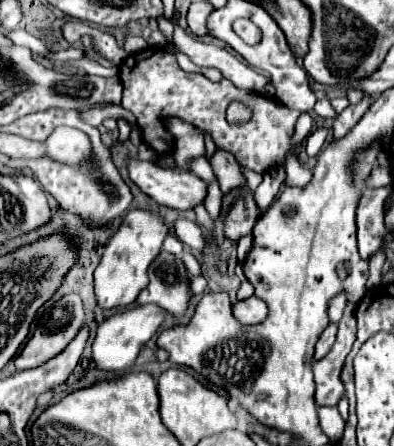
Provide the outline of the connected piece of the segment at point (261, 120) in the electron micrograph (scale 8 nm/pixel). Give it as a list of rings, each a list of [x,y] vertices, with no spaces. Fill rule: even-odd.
[[[149,47],[133,57],[129,55],[119,67],[119,77],[123,83],[121,105],[135,115],[143,143],[147,143],[147,147],[151,147],[157,155],[173,153],[173,135],[169,133],[165,121],[169,117],[177,117],[191,123],[201,133],[211,135],[217,149],[233,153],[243,167],[255,173],[265,173],[267,169],[285,163],[299,111],[281,105],[277,99],[255,91],[237,89],[227,79],[213,83],[205,75],[185,73],[177,65],[175,55],[167,55],[167,51],[161,47]],[[233,101],[251,107],[251,119],[247,123],[229,123],[225,119],[225,111]]]

